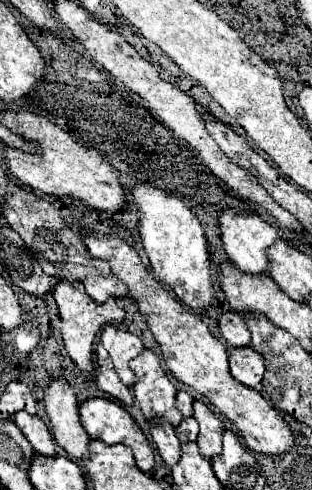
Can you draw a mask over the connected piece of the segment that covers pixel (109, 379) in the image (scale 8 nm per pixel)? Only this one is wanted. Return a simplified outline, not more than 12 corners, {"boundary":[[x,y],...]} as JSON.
{"boundary":[[97,346],[99,390],[121,404],[135,402],[131,388],[119,380],[107,350]]}

